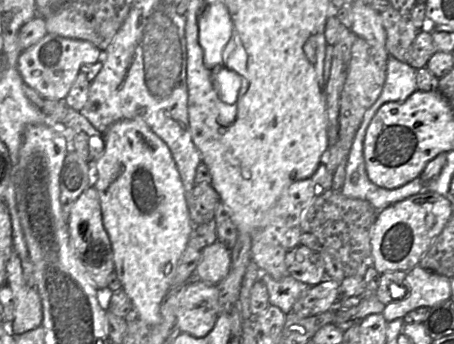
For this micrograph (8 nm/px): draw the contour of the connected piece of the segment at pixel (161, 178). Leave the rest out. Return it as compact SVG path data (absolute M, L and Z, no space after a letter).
M119 120L103 135L105 149L96 162L94 187L112 245L115 272L138 317L153 327L161 322L161 304L190 238L184 185L170 149L143 120Z

